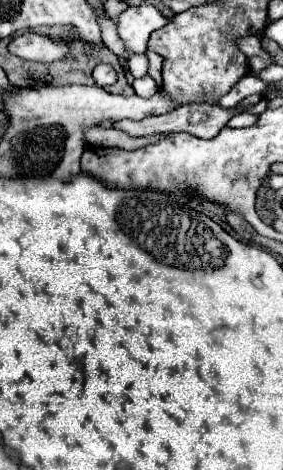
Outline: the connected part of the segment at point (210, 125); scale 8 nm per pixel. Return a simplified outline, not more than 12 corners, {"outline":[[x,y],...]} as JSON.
{"outline":[[181,105],[143,121],[117,121],[131,137],[185,131],[215,137],[239,113],[219,105]]}

